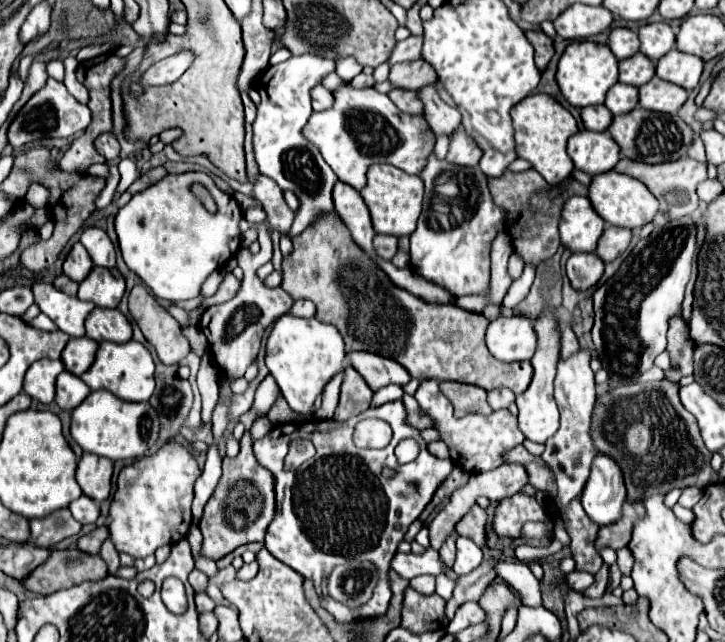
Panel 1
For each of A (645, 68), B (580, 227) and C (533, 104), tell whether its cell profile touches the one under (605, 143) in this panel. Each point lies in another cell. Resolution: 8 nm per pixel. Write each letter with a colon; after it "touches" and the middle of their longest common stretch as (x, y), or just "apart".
A: apart
B: apart
C: touches (567, 151)

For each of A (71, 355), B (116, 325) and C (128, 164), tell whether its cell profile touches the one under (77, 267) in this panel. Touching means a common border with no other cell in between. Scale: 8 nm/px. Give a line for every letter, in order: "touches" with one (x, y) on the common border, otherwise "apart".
A: apart
B: apart
C: apart

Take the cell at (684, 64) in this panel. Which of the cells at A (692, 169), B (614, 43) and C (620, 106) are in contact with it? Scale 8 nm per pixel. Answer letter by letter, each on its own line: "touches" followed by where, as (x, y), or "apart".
A: apart
B: apart
C: apart

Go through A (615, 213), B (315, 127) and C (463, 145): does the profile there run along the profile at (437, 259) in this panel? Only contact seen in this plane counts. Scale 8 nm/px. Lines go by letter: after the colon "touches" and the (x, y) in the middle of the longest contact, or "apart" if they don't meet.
A: apart
B: touches (426, 164)
C: touches (459, 165)

